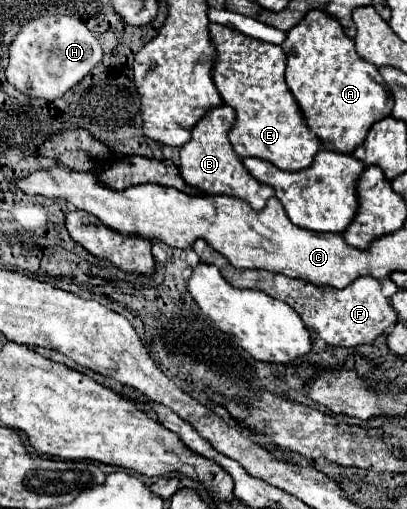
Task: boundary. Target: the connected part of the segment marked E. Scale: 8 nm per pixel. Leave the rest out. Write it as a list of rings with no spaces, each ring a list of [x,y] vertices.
[[[209,23],[209,37],[217,49],[213,83],[223,99],[237,113],[229,141],[239,157],[259,157],[279,169],[299,171],[313,163],[321,141],[307,131],[305,119],[285,83],[285,53],[279,45],[251,39],[235,29]]]

